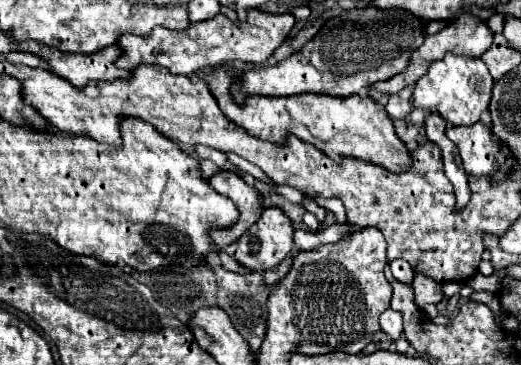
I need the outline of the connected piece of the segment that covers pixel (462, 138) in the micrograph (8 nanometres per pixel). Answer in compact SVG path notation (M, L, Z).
M477 122L473 126L451 126L447 138L459 148L463 168L469 176L491 176L499 168L499 150L489 124Z

